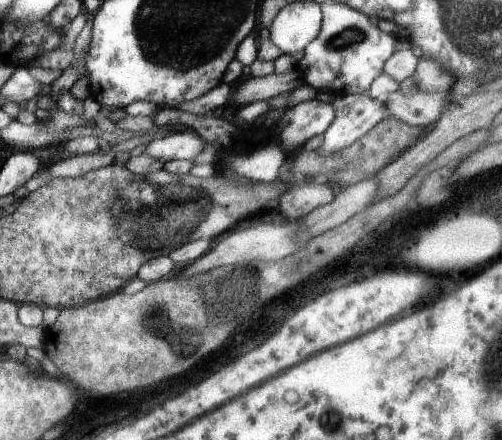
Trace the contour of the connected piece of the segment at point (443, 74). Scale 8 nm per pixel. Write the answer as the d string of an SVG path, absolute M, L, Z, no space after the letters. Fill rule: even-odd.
M420 58L417 61L413 77L416 81L417 91L446 92L451 89L456 78L446 71L435 59Z

